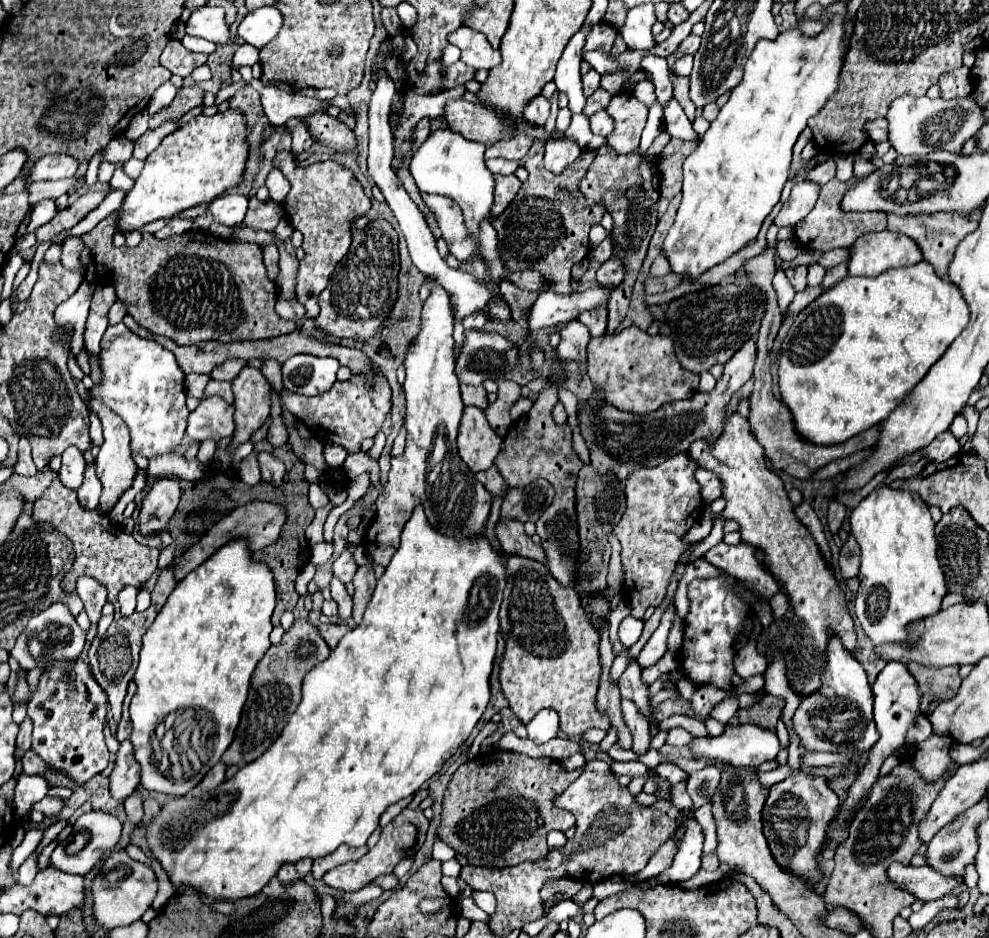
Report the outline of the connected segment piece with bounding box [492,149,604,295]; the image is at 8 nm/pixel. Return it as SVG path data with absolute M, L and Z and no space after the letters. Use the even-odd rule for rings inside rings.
M586 149L578 161L564 169L564 173L554 175L544 169L542 153L526 159L524 167L530 177L520 187L514 201L506 207L506 211L494 219L494 229L498 231L498 249L502 253L502 261L510 271L522 269L538 269L544 277L550 277L554 285L550 287L556 293L570 295L570 269L574 263L582 261L588 255L588 231L594 223L600 223L604 209L602 205L586 207L582 201L582 193L578 193L578 181L584 177L588 165L594 161L596 151ZM556 189L566 189L574 199L574 207L568 207L556 197Z

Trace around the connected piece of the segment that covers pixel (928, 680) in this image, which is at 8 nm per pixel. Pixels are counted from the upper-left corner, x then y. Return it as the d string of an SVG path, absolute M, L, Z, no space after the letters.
M910 661L908 671L914 675L918 689L922 693L920 699L920 713L930 715L940 703L952 699L962 683L962 677L958 673L958 665L954 667L922 667L914 661Z

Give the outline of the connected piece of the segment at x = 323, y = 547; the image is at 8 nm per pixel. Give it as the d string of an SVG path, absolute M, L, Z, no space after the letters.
M318 543L318 545L314 545L314 547L312 547L310 561L312 561L314 565L322 565L322 563L326 563L326 561L330 559L332 551L334 551L332 543Z

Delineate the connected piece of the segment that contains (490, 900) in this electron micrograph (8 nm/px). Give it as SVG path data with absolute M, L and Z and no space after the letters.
M474 893L472 895L472 901L482 909L482 911L486 911L488 915L490 913L494 913L494 909L496 909L496 897L492 895L492 893Z

